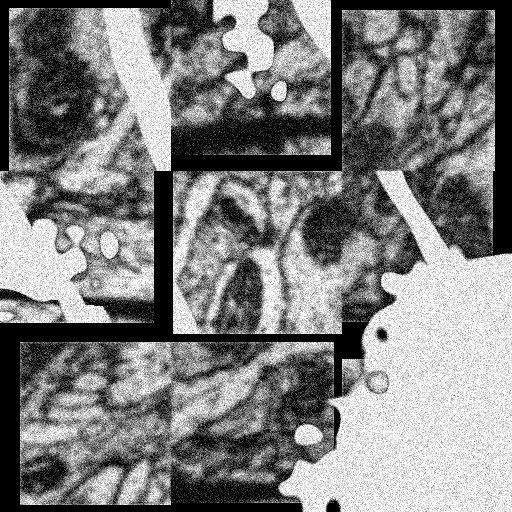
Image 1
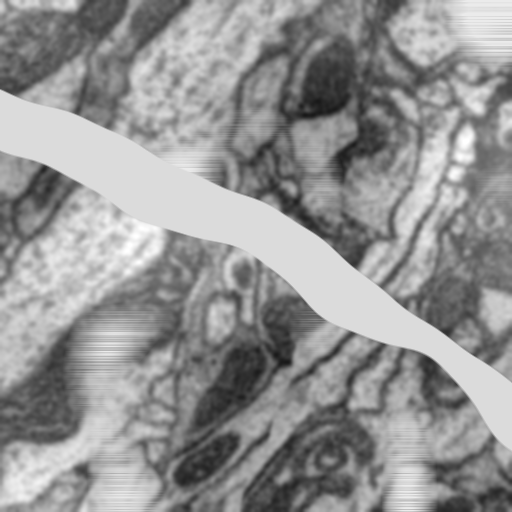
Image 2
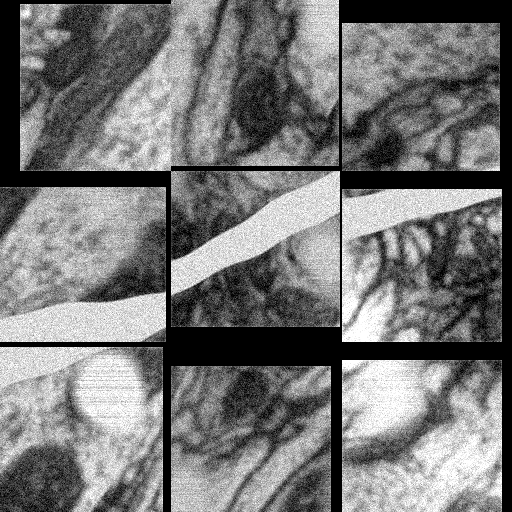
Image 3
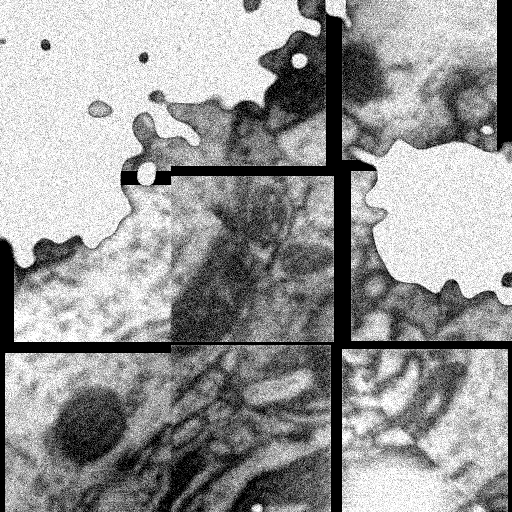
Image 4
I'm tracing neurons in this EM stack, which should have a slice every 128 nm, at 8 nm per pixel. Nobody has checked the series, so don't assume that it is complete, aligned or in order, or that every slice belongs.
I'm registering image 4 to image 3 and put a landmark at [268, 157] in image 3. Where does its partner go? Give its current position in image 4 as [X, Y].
[312, 129]

